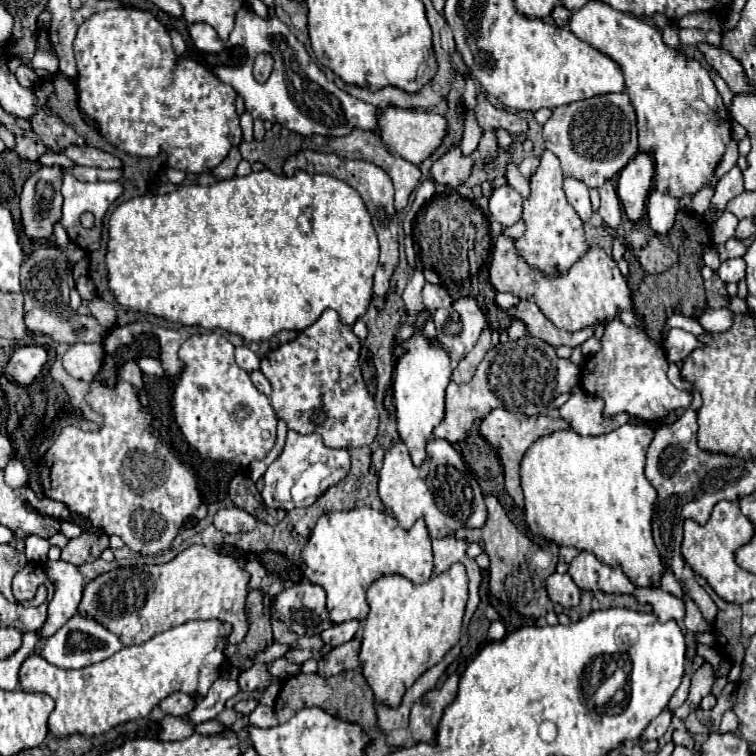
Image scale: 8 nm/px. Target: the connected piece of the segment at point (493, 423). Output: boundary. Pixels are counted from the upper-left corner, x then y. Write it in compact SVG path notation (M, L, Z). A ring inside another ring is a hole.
M494 409L480 425L480 433L490 441L490 445L498 451L502 465L504 465L504 485L508 495L514 499L514 503L522 509L524 507L524 495L522 495L522 487L520 487L520 461L526 453L526 449L542 437L542 431L536 425L536 417L528 417L528 415L518 415L518 413L510 413L506 409Z

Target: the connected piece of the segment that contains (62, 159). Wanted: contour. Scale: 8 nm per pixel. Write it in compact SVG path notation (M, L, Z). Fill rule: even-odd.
M48 151L46 155L42 155L40 157L40 163L42 165L48 165L48 167L52 167L52 165L60 165L60 167L74 167L76 163L72 161L72 159L68 159L64 153L52 153L52 151Z

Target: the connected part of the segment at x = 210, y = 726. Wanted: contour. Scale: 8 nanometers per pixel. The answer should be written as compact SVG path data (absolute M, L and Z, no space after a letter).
M204 721L204 723L200 723L200 725L196 725L194 727L194 731L196 733L200 733L200 735L216 735L216 731L230 731L232 727L228 727L228 725L224 725L224 723L220 723L220 721Z

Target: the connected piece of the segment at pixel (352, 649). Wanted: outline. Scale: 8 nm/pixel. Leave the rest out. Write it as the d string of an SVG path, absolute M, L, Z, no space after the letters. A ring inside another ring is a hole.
M352 639L340 647L334 647L326 657L318 661L318 673L324 677L338 675L340 671L346 669L356 669L358 663L358 653L360 653L360 641Z

